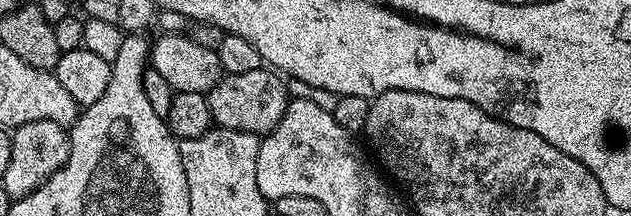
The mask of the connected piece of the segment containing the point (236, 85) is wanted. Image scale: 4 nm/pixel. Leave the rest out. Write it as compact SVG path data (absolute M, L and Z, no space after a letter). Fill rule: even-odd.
M264 66L245 74L227 74L206 93L211 119L218 127L266 134L275 129L285 114L289 93L284 77Z

